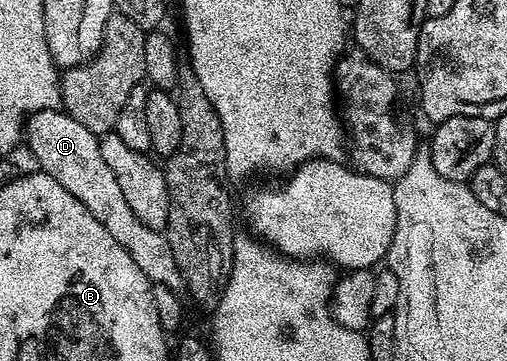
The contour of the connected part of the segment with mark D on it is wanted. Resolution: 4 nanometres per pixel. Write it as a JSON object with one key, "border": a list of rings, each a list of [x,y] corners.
{"border":[[[61,108],[42,109],[39,113],[31,112],[24,121],[24,145],[30,148],[39,170],[47,173],[68,195],[79,201],[92,217],[100,219],[108,235],[132,255],[132,263],[144,271],[144,275],[154,285],[163,285],[175,291],[184,285],[182,268],[176,263],[176,255],[172,255],[172,247],[168,247],[165,232],[149,229],[128,207],[128,199],[124,199],[124,191],[120,191],[120,183],[116,183],[116,175],[108,163],[104,163],[102,142],[99,134],[88,131],[81,123],[76,123]]]}

